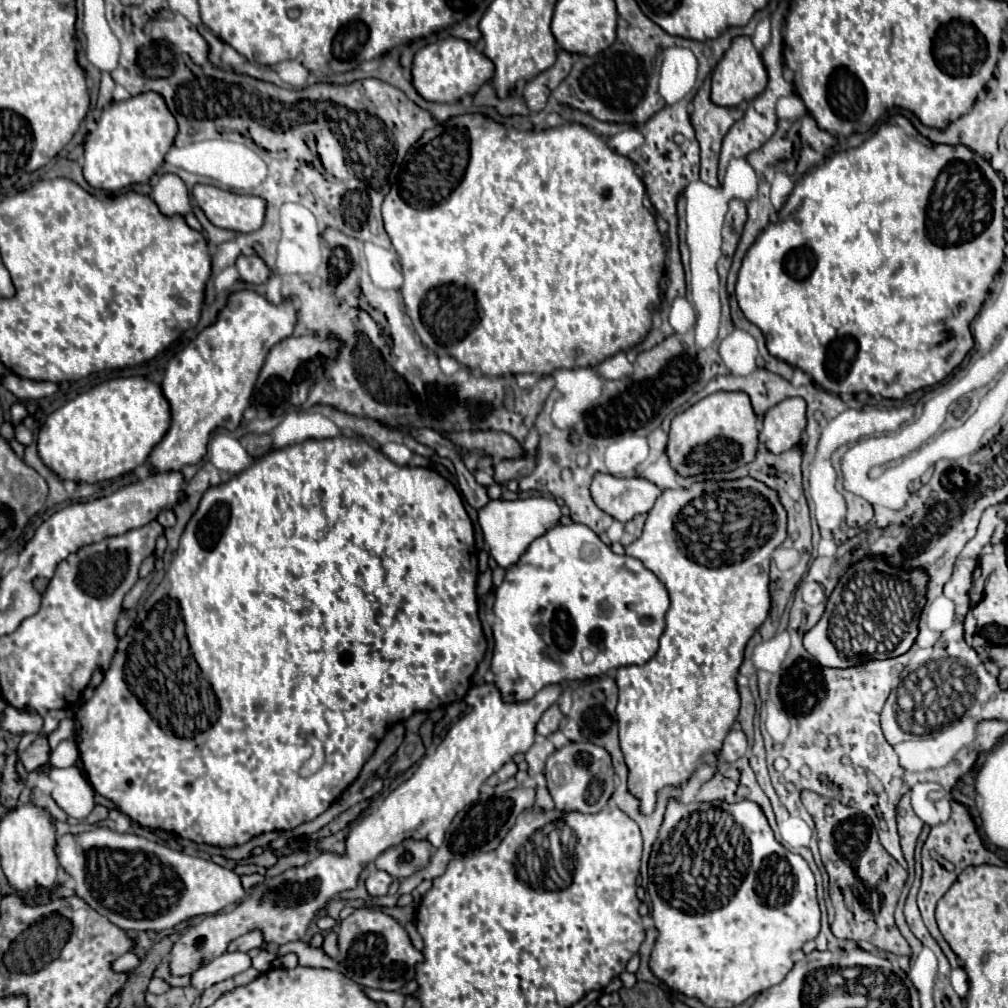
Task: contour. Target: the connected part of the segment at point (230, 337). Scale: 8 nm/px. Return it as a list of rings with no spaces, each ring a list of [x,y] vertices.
[[[254,291],[230,295],[218,321],[206,327],[186,349],[168,361],[160,387],[170,403],[172,423],[164,439],[148,457],[150,473],[180,471],[186,465],[202,461],[216,429],[234,431],[238,427],[268,351],[290,337],[294,325],[296,313],[290,299],[272,305]]]

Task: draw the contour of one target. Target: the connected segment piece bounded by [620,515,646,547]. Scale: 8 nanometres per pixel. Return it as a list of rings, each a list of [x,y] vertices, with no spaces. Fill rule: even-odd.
[[[638,515],[634,517],[632,521],[626,523],[626,529],[624,529],[624,535],[622,535],[622,545],[630,545],[632,541],[636,541],[640,535],[642,535],[642,527],[644,527],[644,521],[646,521],[646,515]]]

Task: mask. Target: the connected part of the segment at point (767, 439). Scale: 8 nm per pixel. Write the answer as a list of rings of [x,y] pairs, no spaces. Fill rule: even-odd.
[[[790,397],[780,401],[764,415],[764,427],[758,435],[760,443],[772,453],[790,451],[800,443],[800,435],[806,427],[806,403],[802,397]]]

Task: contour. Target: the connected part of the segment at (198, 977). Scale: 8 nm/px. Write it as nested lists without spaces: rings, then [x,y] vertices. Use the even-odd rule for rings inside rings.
[[[224,953],[216,959],[212,959],[210,963],[200,965],[192,973],[190,983],[198,991],[204,991],[218,981],[224,981],[228,977],[234,977],[234,975],[246,971],[248,967],[250,967],[250,957],[246,953]]]

